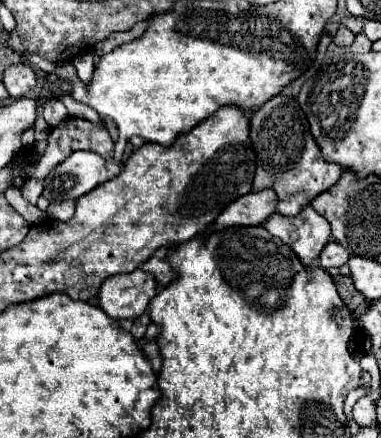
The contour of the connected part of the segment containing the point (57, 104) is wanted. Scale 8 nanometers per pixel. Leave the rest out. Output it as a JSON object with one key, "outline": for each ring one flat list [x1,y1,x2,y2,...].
{"outline":[[51,98,51,100,45,102,45,106,43,106,43,118,45,118,45,122,53,128,53,126,57,126,61,120,67,118,67,108,63,106,61,100]]}

